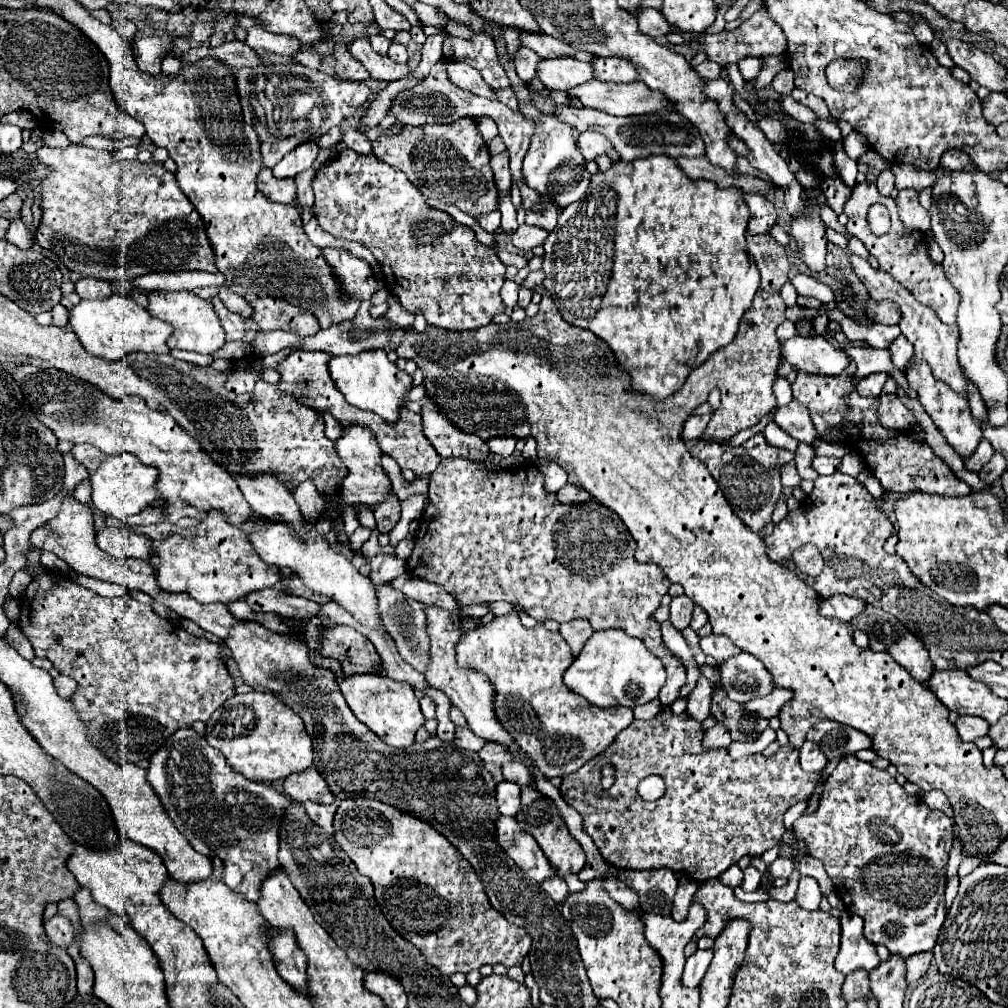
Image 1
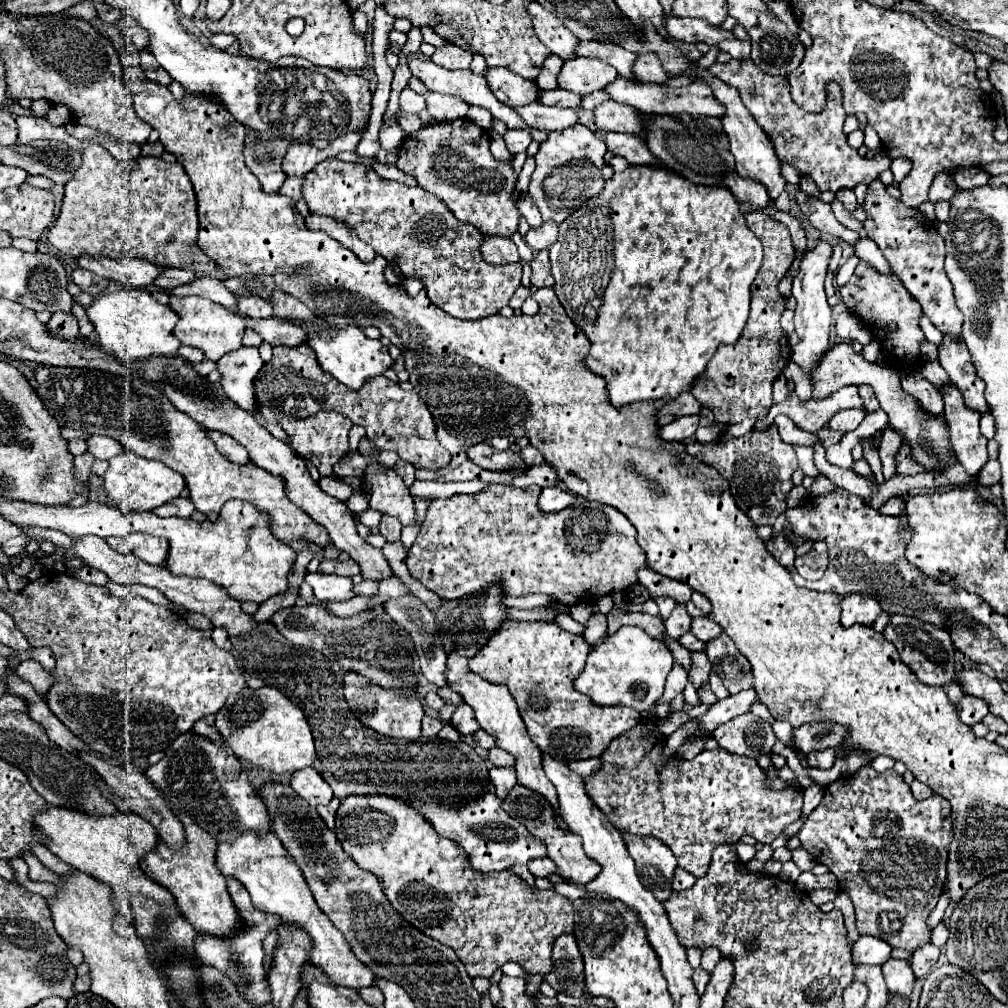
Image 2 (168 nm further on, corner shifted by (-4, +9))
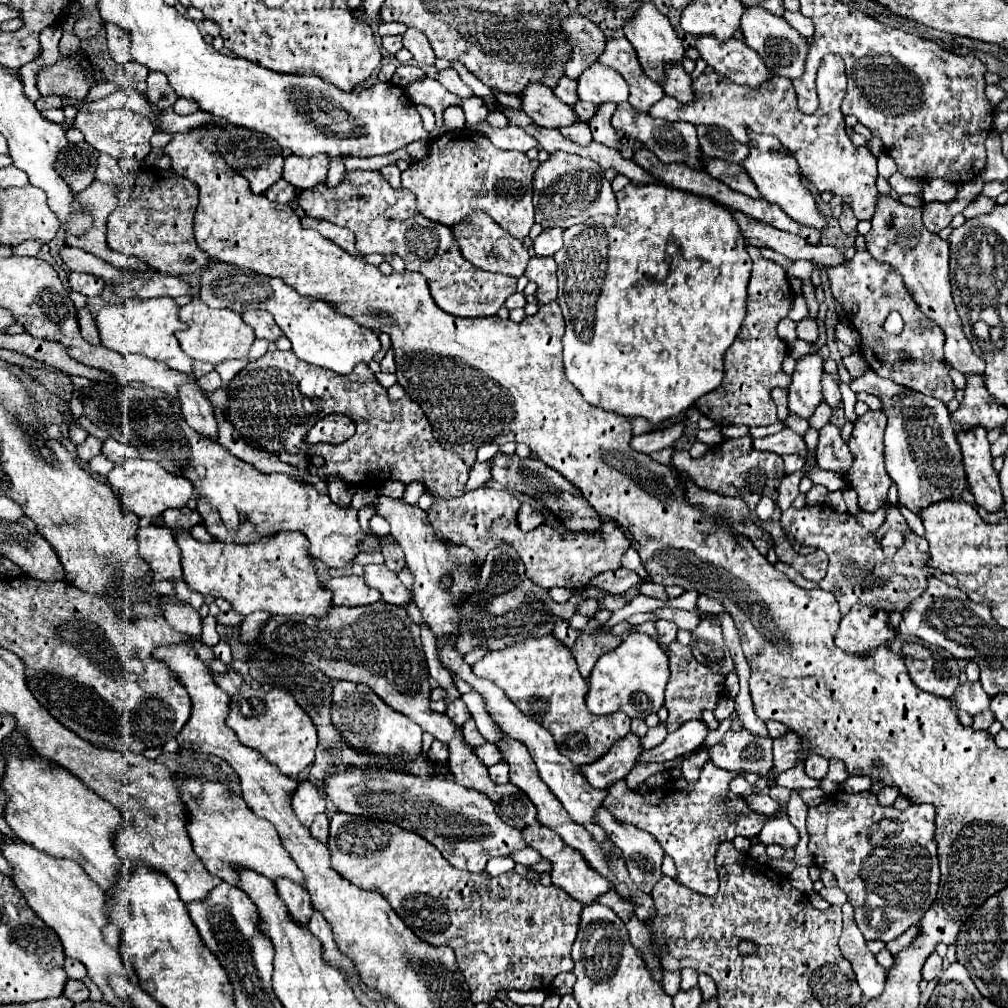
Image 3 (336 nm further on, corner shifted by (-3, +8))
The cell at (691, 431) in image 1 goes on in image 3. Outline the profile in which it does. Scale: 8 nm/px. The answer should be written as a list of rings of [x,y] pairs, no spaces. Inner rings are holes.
[[[675,423],[669,429],[663,431],[653,431],[653,433],[643,433],[631,439],[631,447],[639,453],[653,453],[665,447],[671,447],[679,437],[683,435],[683,423]]]

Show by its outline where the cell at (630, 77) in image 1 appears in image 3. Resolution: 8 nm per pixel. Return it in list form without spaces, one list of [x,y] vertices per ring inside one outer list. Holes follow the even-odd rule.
[[[669,65],[667,67],[667,77],[665,77],[665,83],[663,83],[663,91],[669,97],[675,97],[681,103],[691,103],[695,99],[691,83],[693,83],[693,79],[691,79],[691,75],[687,75],[683,71],[683,67]]]

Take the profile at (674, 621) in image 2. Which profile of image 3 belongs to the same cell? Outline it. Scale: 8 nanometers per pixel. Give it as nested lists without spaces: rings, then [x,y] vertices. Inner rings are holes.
[[[655,621],[655,629],[657,629],[657,641],[661,645],[669,645],[671,641],[675,641],[677,627],[671,625],[671,621]]]

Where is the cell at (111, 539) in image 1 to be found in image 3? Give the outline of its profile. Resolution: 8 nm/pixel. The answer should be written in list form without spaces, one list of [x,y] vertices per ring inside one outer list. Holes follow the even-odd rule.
[[[143,523],[137,533],[139,555],[145,559],[151,569],[165,581],[179,581],[181,575],[181,555],[175,545],[175,535],[165,525]]]

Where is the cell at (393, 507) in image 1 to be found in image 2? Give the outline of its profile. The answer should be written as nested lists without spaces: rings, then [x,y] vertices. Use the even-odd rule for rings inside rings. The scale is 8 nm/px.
[[[382,516],[382,520],[380,520],[380,534],[388,540],[388,542],[396,542],[396,540],[400,540],[400,530],[402,530],[402,524],[400,524],[400,520],[396,520],[394,516]]]

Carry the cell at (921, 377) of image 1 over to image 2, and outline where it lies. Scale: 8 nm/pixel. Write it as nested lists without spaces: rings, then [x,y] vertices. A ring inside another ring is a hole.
[[[946,384],[938,390],[944,400],[944,420],[948,424],[954,454],[966,472],[974,476],[988,462],[986,438],[978,426],[980,414],[964,404],[964,398],[956,384]]]

